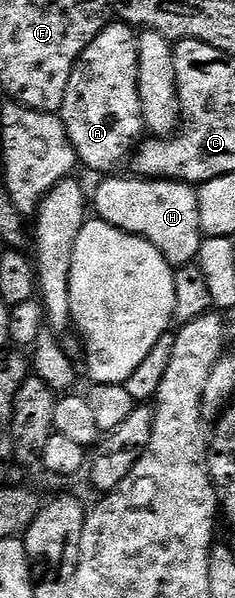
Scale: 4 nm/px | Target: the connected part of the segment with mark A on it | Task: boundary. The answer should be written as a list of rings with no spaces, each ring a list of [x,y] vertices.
[[[108,23],[93,43],[85,47],[71,72],[61,116],[76,158],[103,173],[99,175],[118,170],[115,168],[132,156],[144,136],[138,66],[139,38],[136,30],[126,23]]]

